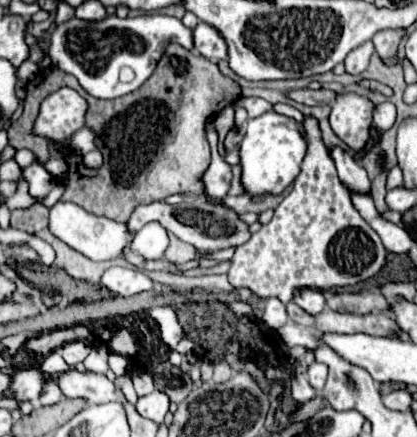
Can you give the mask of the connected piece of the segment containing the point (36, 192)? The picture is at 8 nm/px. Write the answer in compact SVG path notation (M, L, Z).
M31 164L29 168L25 168L23 180L29 184L29 194L35 200L43 200L51 192L51 188L55 186L53 176L41 164Z

